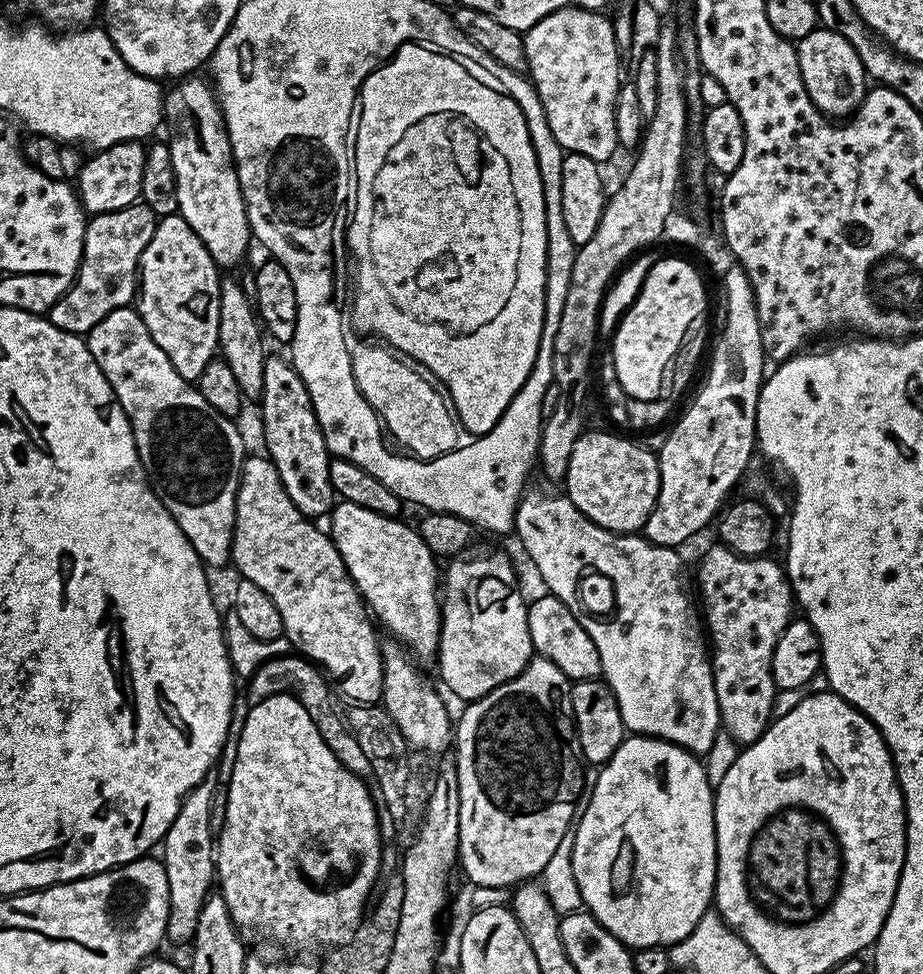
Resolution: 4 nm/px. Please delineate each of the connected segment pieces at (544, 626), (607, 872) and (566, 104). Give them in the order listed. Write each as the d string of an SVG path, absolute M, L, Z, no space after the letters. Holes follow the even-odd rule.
M549 594L528 605L528 629L533 653L554 662L554 666L558 666L558 670L562 670L569 680L592 680L601 675L598 646L594 646L594 638L582 630L582 622L570 614L570 610L557 596Z
M639 734L625 735L624 741L614 750L614 754L599 769L596 785L587 793L588 805L583 805L574 824L572 836L572 861L574 862L574 878L578 882L580 899L583 907L591 912L600 925L610 934L614 934L629 949L658 948L677 944L686 938L698 926L698 922L713 907L716 894L716 806L714 803L714 784L708 781L704 768L697 757L685 748L679 748L668 740L657 740L654 736Z
M591 8L554 10L523 33L527 75L542 102L546 122L550 122L550 130L554 130L554 138L558 138L565 153L582 154L597 162L605 162L618 152L614 110L622 83L622 50L616 44L612 20L604 14ZM540 76L577 76L577 80L567 84L564 80L548 81ZM588 80L600 80L600 84L588 84ZM588 103L596 109L580 105Z

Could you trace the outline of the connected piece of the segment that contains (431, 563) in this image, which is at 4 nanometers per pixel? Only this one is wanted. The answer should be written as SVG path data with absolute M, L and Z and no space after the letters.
M350 501L337 503L330 513L331 520L331 538L371 615L379 623L381 620L392 631L389 633L399 640L413 657L435 657L440 647L442 623L442 600L438 595L438 589L442 584L442 572L439 567L436 569L437 557L427 548L419 531L413 525L411 528L410 525L403 524L400 518L383 516Z

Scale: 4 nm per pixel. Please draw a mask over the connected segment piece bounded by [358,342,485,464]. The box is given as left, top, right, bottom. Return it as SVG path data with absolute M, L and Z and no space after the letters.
M390 342L390 370L378 370L378 386L359 386L358 390L364 396L366 402L375 410L376 416L385 431L401 445L398 445L413 460L421 460L422 462L445 461L445 456L455 455L469 449L473 444L478 444L479 439L485 436L483 431L466 430L466 426L462 424L456 411L453 408L450 390L446 388L445 381L441 380L427 369L425 365L419 361L419 356L412 355L411 352L404 351L400 345Z

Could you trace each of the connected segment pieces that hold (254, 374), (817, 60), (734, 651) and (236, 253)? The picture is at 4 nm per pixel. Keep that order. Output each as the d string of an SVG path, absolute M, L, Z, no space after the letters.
M228 278L220 281L220 305L218 306L218 345L219 355L230 366L238 390L245 397L259 397L262 390L262 370L266 359L264 340L266 333L261 325L260 317L256 315L253 301L244 293L244 288L236 280Z
M817 26L806 38L795 41L798 54L798 70L802 82L806 86L806 94L818 111L829 118L848 118L855 113L864 100L866 77L862 58L858 58L858 50L829 28Z
M713 546L705 556L699 557L700 596L704 599L702 616L710 637L710 659L716 697L720 707L722 728L737 745L747 746L764 733L774 716L777 686L772 677L774 646L794 616L794 593L783 567L769 558L739 556L723 546Z
M181 79L173 83L164 93L164 120L166 128L168 124L169 130L173 132L172 140L167 141L167 146L178 190L178 214L187 222L190 230L194 230L194 234L202 238L213 262L221 269L227 270L234 267L248 252L248 240L250 244L248 215L238 182L236 164L232 161L232 147L224 125L224 110L220 106L213 85L207 79L204 79L205 81L196 79Z

